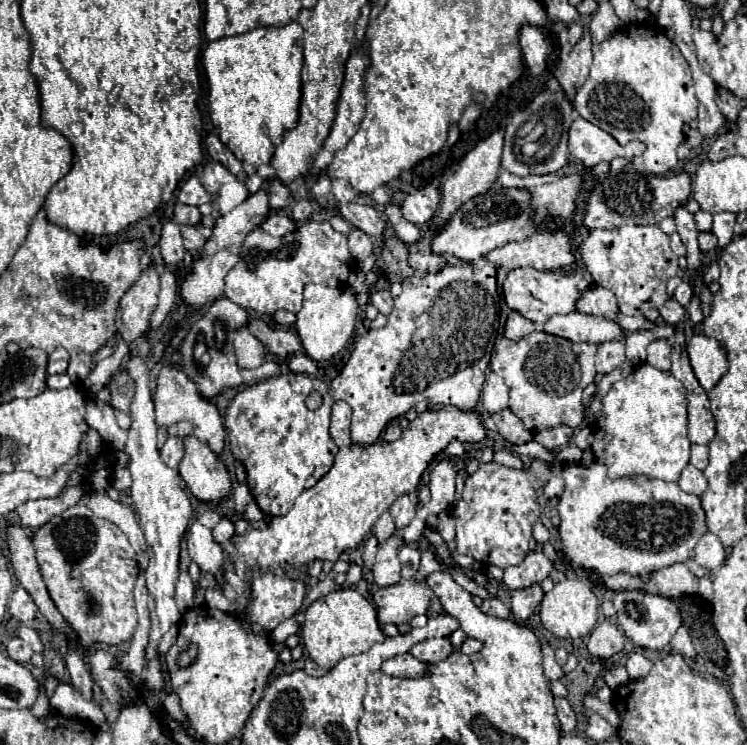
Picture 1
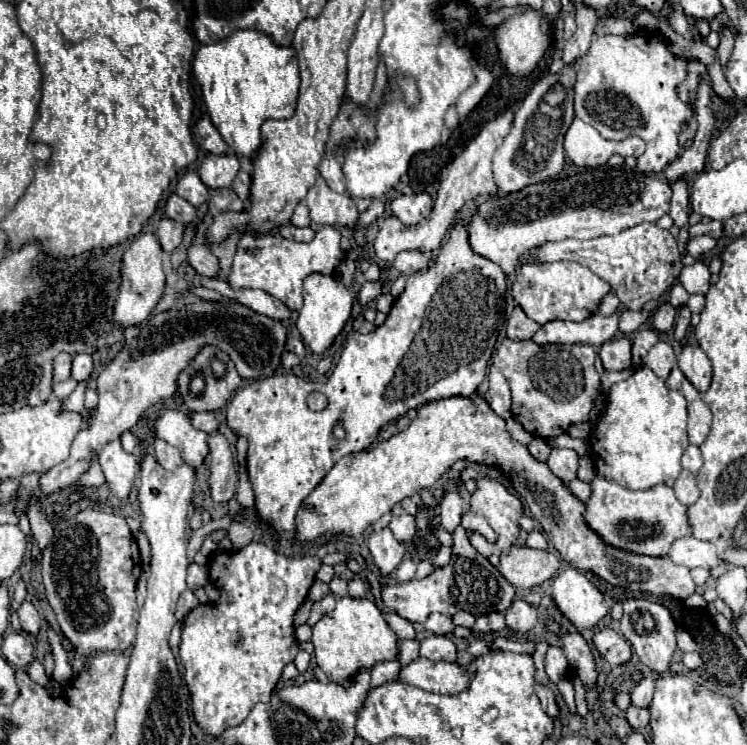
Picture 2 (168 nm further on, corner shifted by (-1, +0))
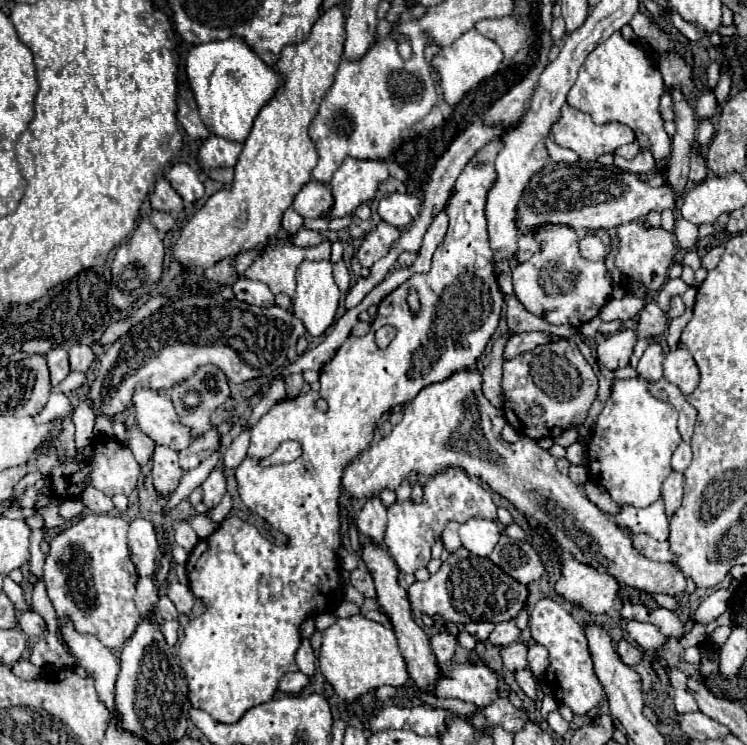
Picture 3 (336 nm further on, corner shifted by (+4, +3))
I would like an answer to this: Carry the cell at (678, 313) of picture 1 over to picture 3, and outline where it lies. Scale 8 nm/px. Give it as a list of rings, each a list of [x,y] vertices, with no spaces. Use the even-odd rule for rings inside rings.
[[[656,301],[646,303],[646,307],[640,311],[638,319],[638,339],[660,339],[660,335],[668,329],[668,317],[658,307]]]

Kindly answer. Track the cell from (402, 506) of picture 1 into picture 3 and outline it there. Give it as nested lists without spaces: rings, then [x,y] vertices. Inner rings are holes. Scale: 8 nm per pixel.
[[[450,467],[446,473],[438,473],[428,479],[424,487],[424,501],[420,505],[412,501],[394,503],[388,509],[388,529],[384,543],[394,557],[402,573],[414,573],[420,567],[426,567],[430,561],[430,547],[434,539],[442,533],[444,523],[458,521],[464,523],[470,517],[488,517],[496,519],[496,505],[490,499],[490,493],[482,489],[480,483],[474,483],[460,467]]]

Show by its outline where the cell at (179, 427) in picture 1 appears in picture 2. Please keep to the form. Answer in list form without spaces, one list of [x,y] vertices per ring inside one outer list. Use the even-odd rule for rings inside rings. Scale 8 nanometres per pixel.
[[[199,412],[199,414],[191,414],[191,424],[203,432],[213,432],[219,422],[213,412]]]

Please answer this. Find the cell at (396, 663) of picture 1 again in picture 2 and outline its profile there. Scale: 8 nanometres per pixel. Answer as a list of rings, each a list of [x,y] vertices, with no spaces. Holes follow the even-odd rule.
[[[419,658],[401,670],[399,680],[425,692],[459,694],[469,688],[473,672],[459,666],[457,662],[433,662]]]

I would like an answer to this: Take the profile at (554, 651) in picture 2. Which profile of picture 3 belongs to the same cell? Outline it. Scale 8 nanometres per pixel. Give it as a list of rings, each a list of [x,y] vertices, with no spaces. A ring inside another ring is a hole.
[[[532,645],[528,649],[528,663],[530,663],[530,671],[536,677],[542,677],[550,665],[550,657],[548,657],[548,649],[544,645]]]

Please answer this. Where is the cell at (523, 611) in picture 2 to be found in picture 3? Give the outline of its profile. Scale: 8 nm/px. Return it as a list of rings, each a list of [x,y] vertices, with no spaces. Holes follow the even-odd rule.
[[[508,619],[496,625],[496,629],[490,633],[488,641],[492,641],[498,647],[506,647],[510,643],[514,643],[520,637],[520,629],[516,627],[516,619]]]

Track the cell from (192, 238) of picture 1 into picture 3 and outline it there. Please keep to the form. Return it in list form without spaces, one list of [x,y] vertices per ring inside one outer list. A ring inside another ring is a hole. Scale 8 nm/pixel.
[[[226,257],[226,259],[222,259],[222,261],[218,261],[214,267],[206,269],[206,271],[204,271],[204,277],[206,277],[208,281],[220,283],[220,285],[232,285],[232,283],[238,279],[238,277],[234,275],[232,263],[230,263],[230,259],[228,259],[228,257]]]

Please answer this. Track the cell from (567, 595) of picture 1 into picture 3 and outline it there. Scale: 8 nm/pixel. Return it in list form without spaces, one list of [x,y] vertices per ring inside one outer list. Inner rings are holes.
[[[564,557],[554,591],[570,605],[576,605],[592,615],[602,615],[614,607],[618,583],[614,577],[592,569],[590,565]]]

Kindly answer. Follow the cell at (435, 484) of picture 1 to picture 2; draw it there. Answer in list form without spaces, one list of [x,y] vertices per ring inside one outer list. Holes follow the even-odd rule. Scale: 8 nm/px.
[[[447,490],[443,494],[443,500],[439,504],[439,512],[441,512],[441,526],[449,534],[453,534],[455,528],[461,524],[461,514],[463,514],[461,496],[457,490]]]

